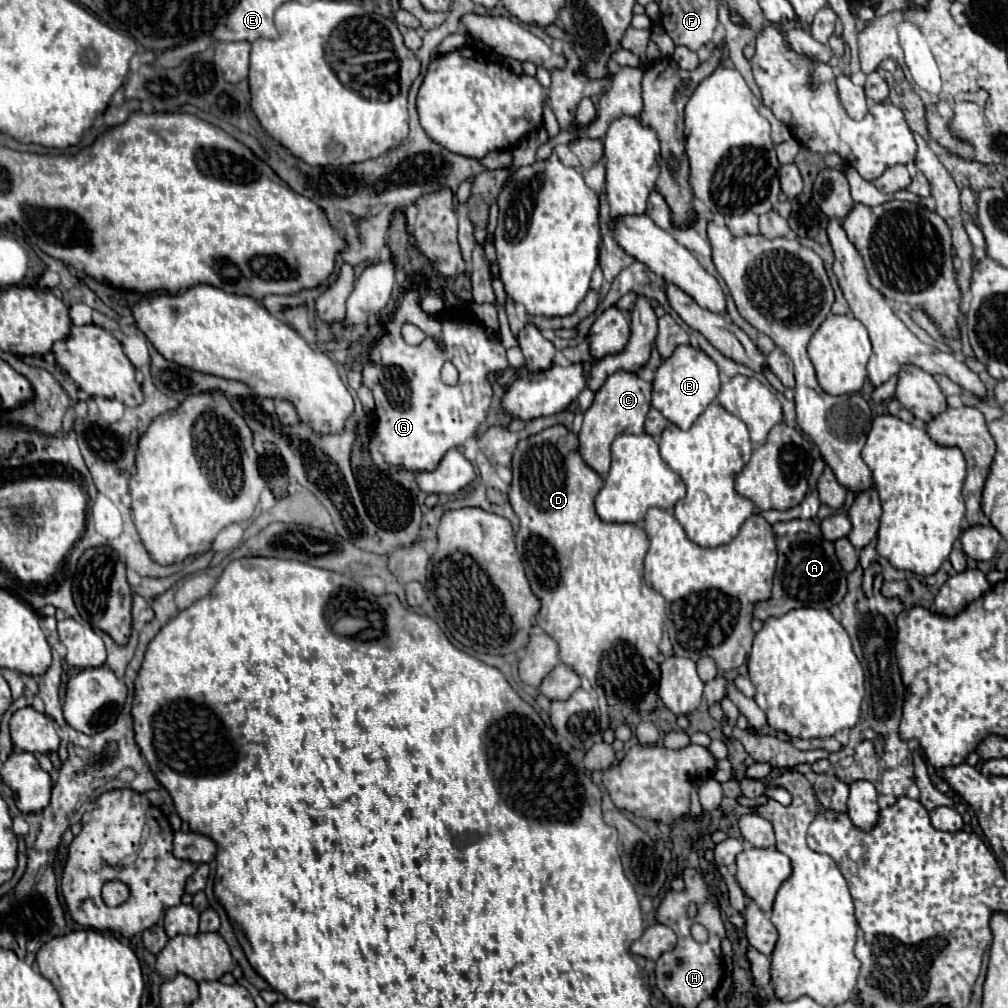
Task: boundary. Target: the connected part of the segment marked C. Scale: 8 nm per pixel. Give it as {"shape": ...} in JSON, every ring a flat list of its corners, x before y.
{"shape":[[619,371,607,377,607,381,601,385,599,391,595,391,593,405,585,411,585,419,579,431,579,451,583,461,595,469,603,479,607,477,609,465,611,465,611,443,621,433,643,433,645,417,651,409,651,397,653,397,653,385,645,379,641,379,639,373,631,371]]}

